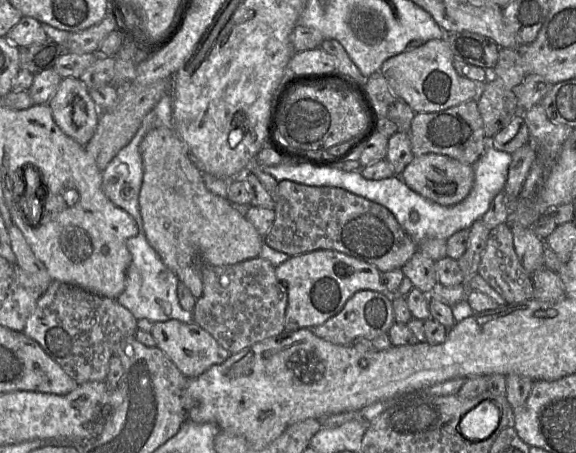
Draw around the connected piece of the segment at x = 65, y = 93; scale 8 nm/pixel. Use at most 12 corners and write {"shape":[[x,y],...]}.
{"shape":[[62,78],[47,104],[86,146],[100,116],[80,78]]}

